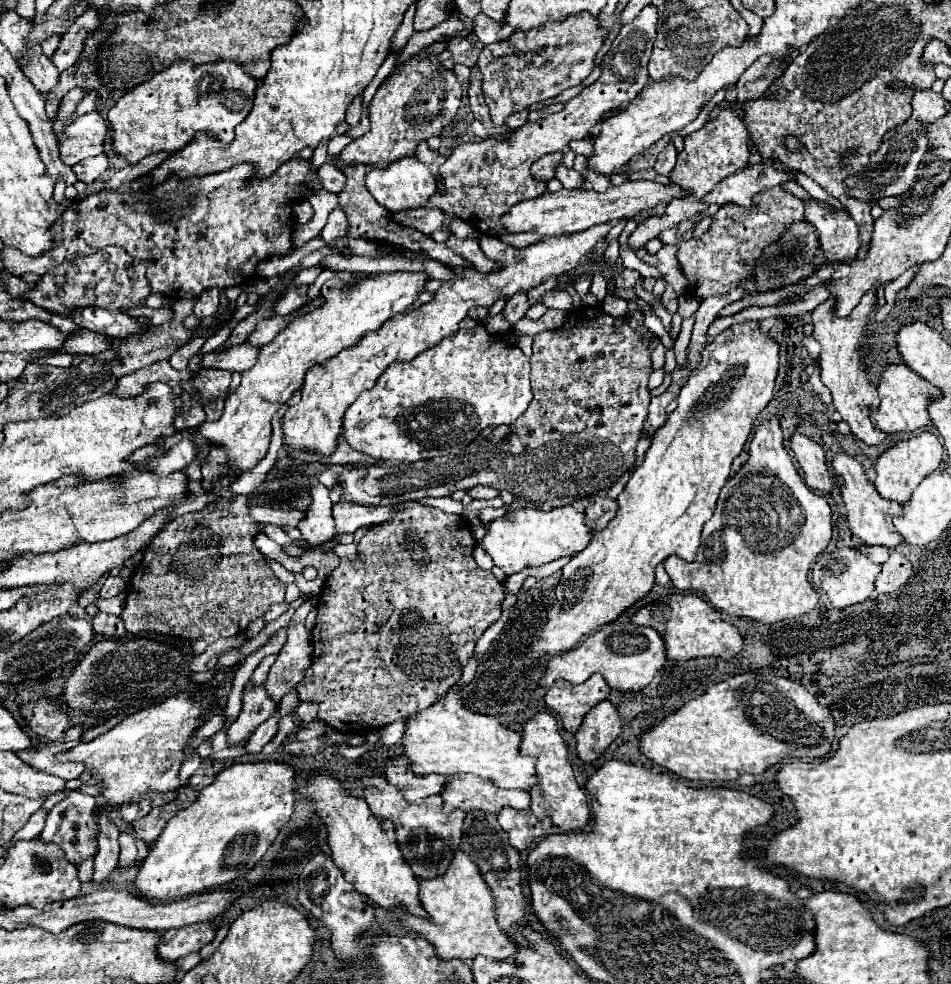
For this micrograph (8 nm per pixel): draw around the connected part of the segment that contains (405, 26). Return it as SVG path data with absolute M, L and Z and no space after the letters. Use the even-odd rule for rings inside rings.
M412 3L412 5L408 7L408 11L406 11L404 19L392 39L392 49L394 50L390 51L390 53L404 48L408 39L414 33L414 11L416 11L416 9L418 9L418 3Z

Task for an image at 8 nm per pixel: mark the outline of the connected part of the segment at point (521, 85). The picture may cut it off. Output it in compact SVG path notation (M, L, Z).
M582 13L576 17L570 17L562 23L546 23L540 29L530 29L528 33L512 33L506 41L498 41L492 45L486 45L478 57L478 67L484 75L484 99L490 107L490 117L494 125L504 125L504 121L508 119L508 115L522 111L526 107L530 107L532 103L540 103L546 99L556 97L558 93L562 93L568 87L576 87L580 85L594 69L594 57L598 53L598 49L604 43L604 33L598 29L598 21L592 19L590 15Z

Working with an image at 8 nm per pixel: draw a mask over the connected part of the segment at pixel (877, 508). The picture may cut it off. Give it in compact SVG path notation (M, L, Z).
M840 451L832 457L832 471L842 481L840 491L842 491L842 499L846 505L846 519L848 519L850 531L854 535L858 535L866 545L886 545L886 547L898 545L902 541L902 537L894 529L892 517L902 515L902 507L898 503L890 503L890 499L882 499L882 495L878 495L874 483L870 483L870 479L866 477L864 467L848 453Z

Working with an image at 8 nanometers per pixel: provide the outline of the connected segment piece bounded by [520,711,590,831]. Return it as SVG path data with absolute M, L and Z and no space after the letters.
M538 711L522 729L522 743L520 743L520 755L536 757L536 775L538 783L528 791L532 797L530 809L538 819L550 817L554 825L558 825L562 831L578 831L584 829L590 819L590 807L586 793L578 787L574 779L572 765L568 761L564 739L558 733L558 721L552 713Z

